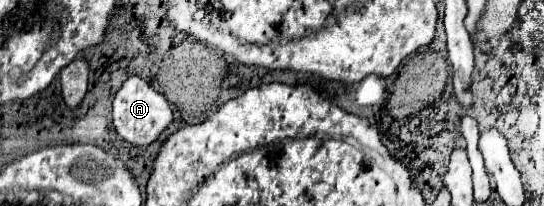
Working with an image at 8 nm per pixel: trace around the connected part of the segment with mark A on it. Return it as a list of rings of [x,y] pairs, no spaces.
[[[129,75],[113,99],[113,125],[117,133],[131,145],[149,145],[171,123],[173,113],[167,99],[155,91],[143,77]]]

